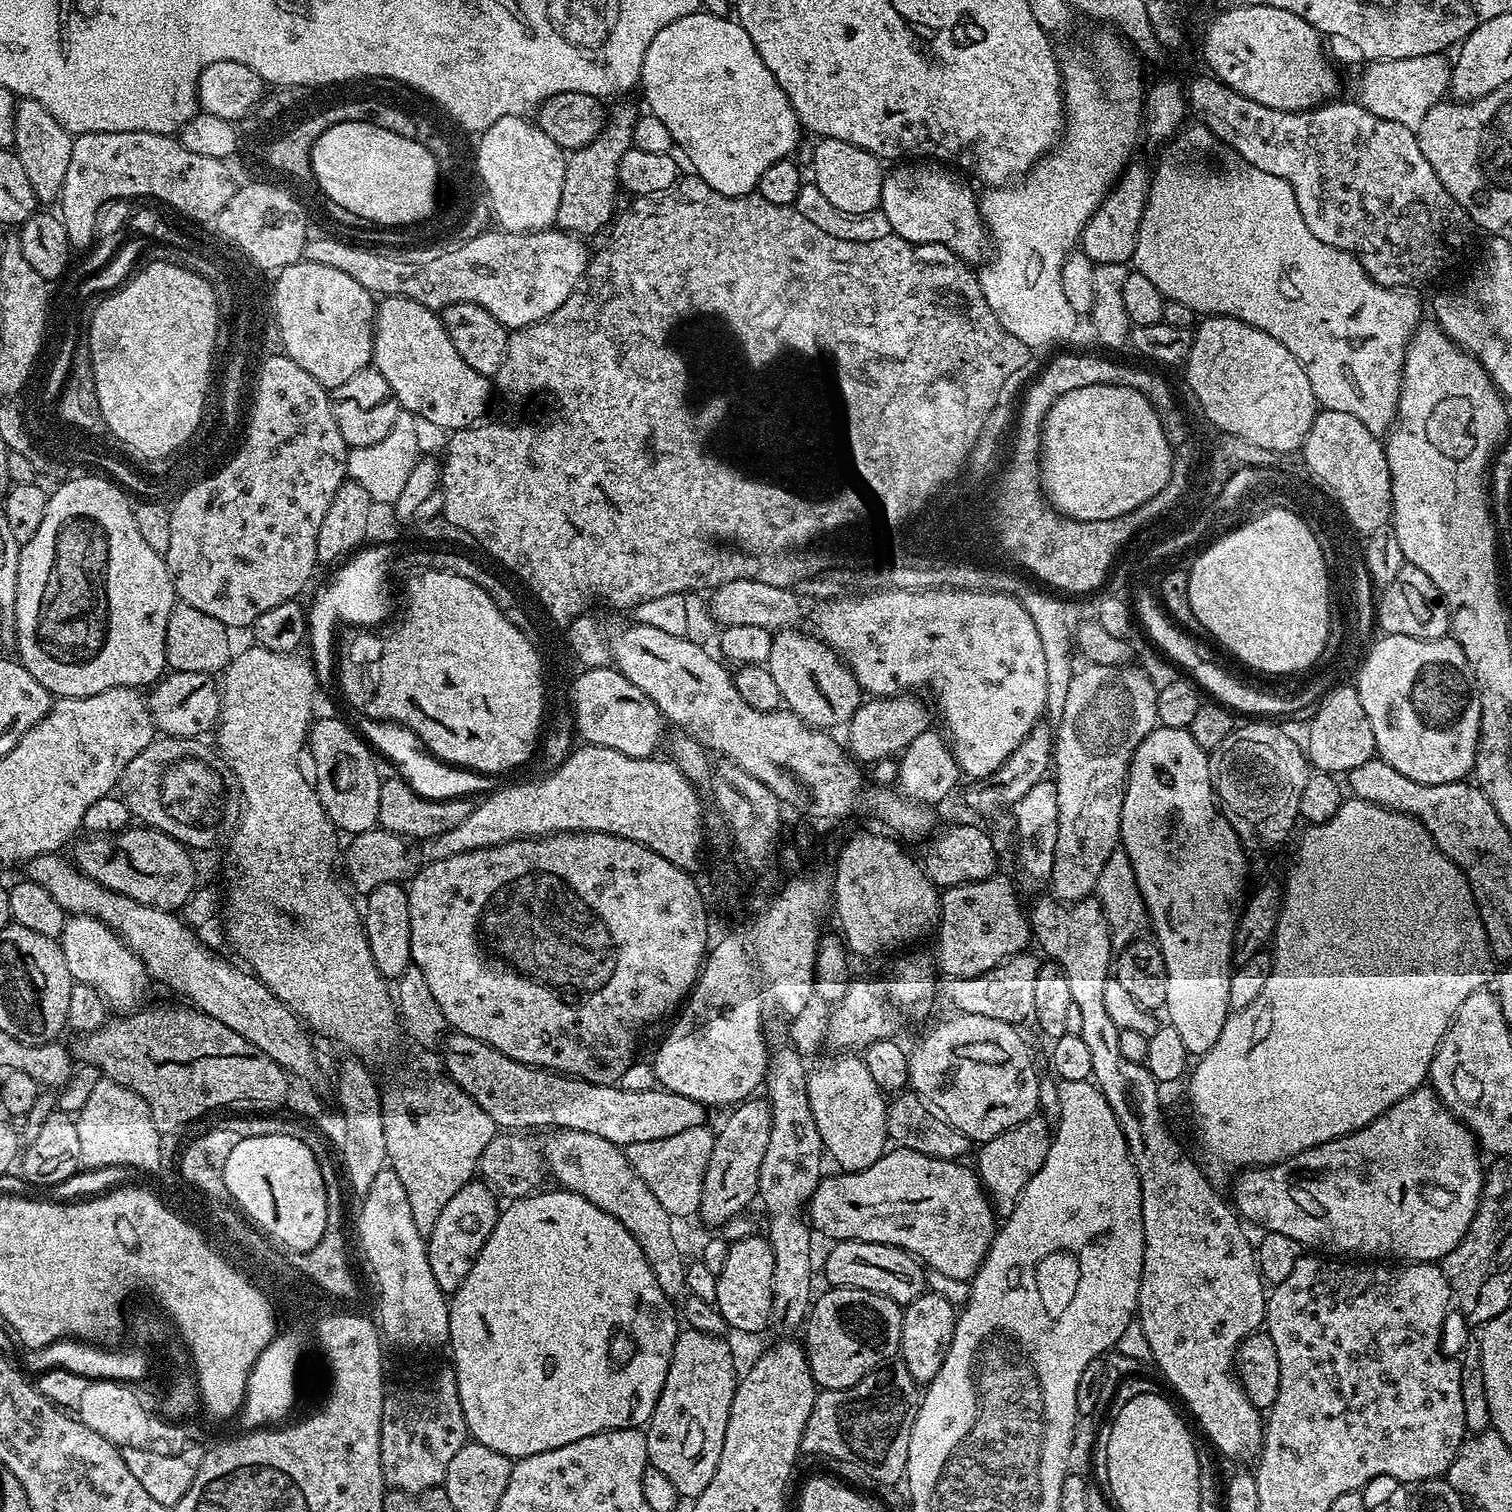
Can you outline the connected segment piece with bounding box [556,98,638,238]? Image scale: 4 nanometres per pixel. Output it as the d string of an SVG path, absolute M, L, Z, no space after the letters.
M628 98L621 100L624 100L621 104L607 109L604 130L598 134L598 138L575 149L564 165L562 202L558 202L556 224L574 236L589 238L588 236L602 231L604 227L607 229L617 215L616 192L618 193L620 183L618 162L622 162L622 154L626 154L626 150L632 147L632 131L638 115L638 109Z

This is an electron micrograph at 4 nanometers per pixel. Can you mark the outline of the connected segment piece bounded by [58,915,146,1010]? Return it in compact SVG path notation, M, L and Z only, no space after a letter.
M69 915L64 922L64 932L59 936L60 945L66 954L66 966L70 966L73 981L89 984L97 988L109 1005L117 1004L120 1010L132 1010L137 1007L136 996L132 992L120 992L132 980L145 979L144 965L133 956L123 940L112 929L107 928L93 916Z

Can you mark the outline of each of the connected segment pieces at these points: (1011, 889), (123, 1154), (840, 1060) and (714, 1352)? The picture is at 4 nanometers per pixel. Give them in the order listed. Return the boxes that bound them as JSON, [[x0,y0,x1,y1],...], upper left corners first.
[[935,874,1030,978],[75,1078,158,1174],[808,1054,889,1172],[646,1329,738,1499]]

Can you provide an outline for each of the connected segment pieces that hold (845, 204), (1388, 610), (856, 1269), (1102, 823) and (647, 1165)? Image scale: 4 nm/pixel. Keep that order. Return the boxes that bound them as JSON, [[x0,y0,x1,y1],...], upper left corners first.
[[811,138,886,216],[1374,563,1449,640],[824,1240,926,1306],[1050,662,1158,902],[626,1126,714,1218]]

